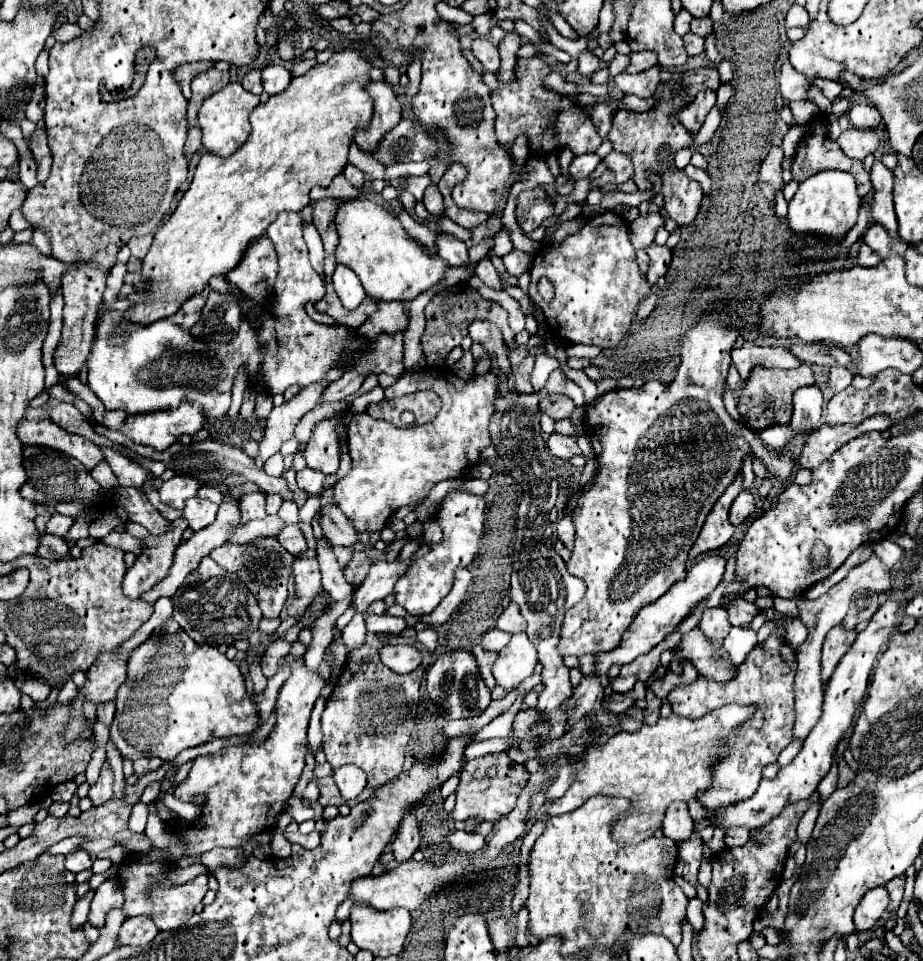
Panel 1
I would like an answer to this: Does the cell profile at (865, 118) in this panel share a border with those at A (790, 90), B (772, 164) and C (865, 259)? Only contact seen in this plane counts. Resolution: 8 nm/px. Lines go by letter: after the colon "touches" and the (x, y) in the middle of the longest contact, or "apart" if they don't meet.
A: apart
B: apart
C: apart

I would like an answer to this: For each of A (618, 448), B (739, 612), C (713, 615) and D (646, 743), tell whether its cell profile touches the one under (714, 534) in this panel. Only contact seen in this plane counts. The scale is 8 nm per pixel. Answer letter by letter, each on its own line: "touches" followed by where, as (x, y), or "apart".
A: touches (710, 510)
B: apart
C: apart
D: apart

